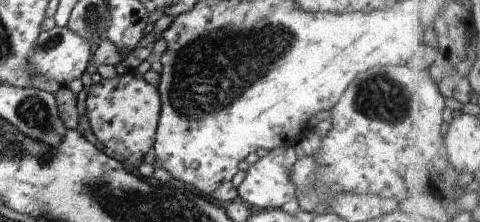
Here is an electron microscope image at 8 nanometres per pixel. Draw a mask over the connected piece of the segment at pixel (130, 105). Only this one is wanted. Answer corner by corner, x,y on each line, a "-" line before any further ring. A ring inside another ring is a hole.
131,71
91,84
85,103
89,127
106,155
120,161
129,172
137,170
156,138
161,113
158,89
149,85
141,74

